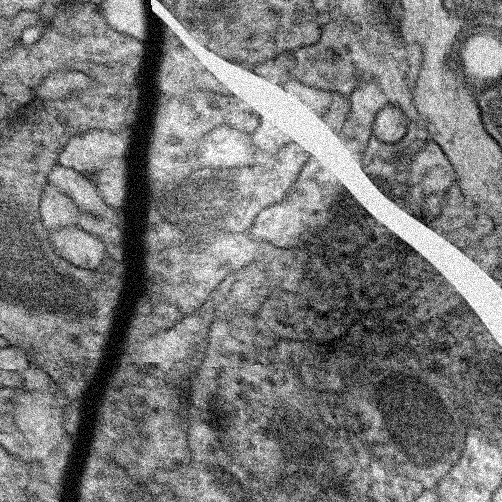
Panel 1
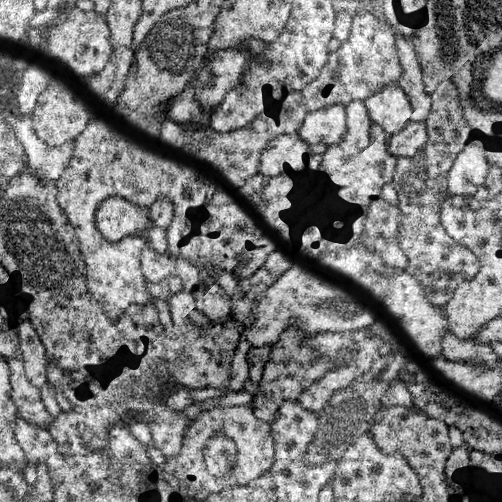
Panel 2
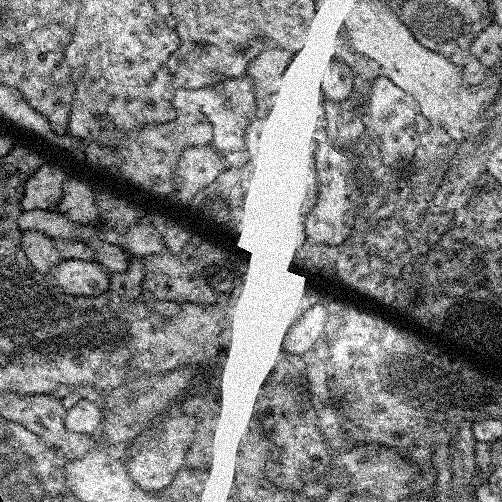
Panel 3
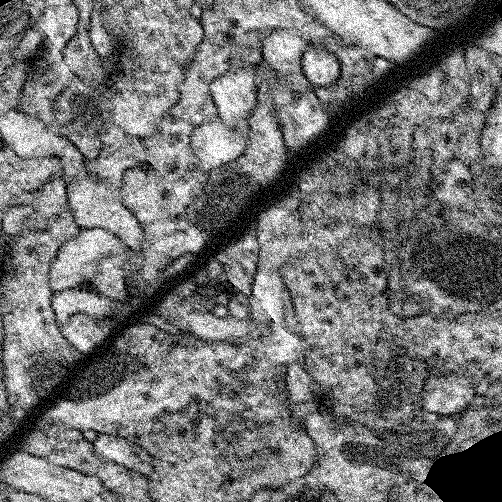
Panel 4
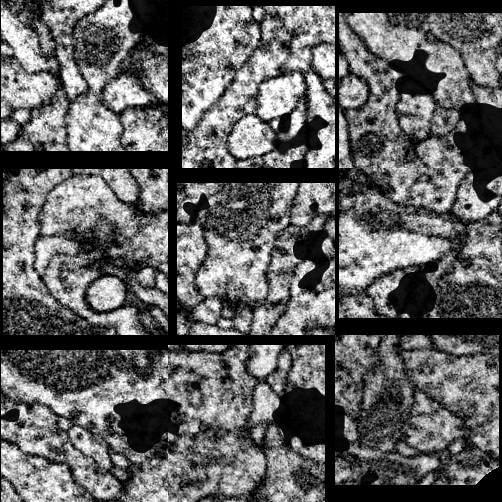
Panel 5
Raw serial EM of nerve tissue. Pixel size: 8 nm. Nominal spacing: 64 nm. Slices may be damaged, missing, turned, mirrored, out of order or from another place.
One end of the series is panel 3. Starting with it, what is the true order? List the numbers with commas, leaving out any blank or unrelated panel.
3, 1, 4, 5, 2

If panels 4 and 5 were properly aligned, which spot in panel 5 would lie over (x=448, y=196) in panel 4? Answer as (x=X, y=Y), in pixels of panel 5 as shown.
(x=476, y=243)

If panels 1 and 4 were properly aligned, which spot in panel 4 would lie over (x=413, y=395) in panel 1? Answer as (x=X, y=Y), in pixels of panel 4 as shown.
(x=445, y=245)

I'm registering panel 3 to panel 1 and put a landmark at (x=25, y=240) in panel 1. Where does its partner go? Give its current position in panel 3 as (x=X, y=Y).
(x=34, y=296)

